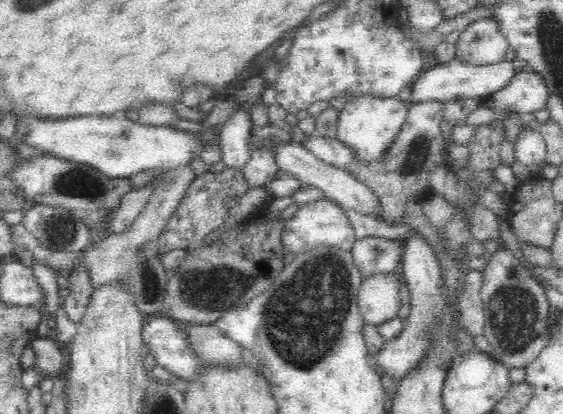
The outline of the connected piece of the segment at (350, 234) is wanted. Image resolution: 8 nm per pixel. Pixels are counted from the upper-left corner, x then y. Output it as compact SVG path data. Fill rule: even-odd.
M329 200L301 204L293 217L286 221L282 234L283 246L287 252L295 254L315 249L315 246L321 244L335 245L349 251L357 239L355 229L345 212L338 204Z

